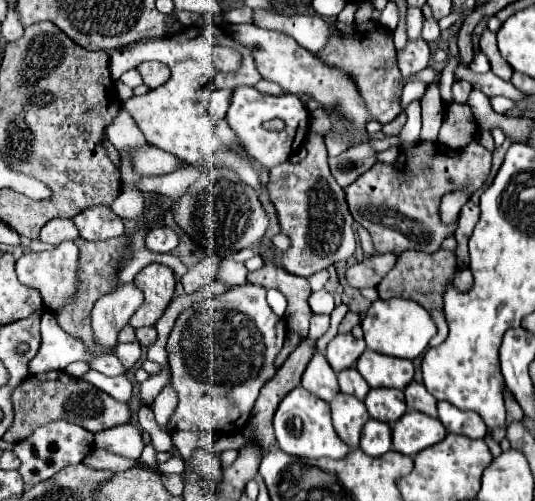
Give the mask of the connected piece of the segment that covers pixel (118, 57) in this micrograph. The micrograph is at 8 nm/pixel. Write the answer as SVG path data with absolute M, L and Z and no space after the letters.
M185 30L181 34L171 34L163 38L137 42L127 48L119 48L111 54L111 62L109 62L109 72L115 82L121 78L123 72L137 68L141 62L147 62L147 60L157 60L169 66L171 78L167 80L167 84L151 90L143 98L131 98L123 106L131 112L137 126L145 134L147 142L167 152L173 152L177 158L185 160L187 164L197 164L209 158L211 154L215 154L219 146L219 138L213 136L211 122L205 120L201 114L197 114L197 108L195 108L199 100L199 90L215 76L213 66L207 62L209 60L207 48L213 46L215 42L219 42L219 36L215 30L211 34L209 32L197 34L193 38L191 38L191 32Z

